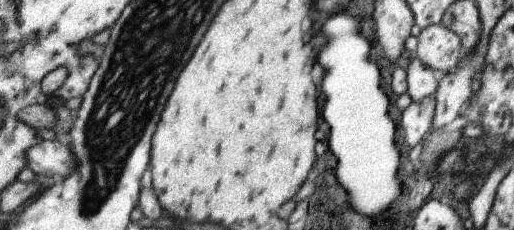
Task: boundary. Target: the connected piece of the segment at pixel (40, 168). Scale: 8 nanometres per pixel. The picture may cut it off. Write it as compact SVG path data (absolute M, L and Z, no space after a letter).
M42 140L29 147L26 152L27 165L36 175L46 177L66 177L74 171L74 157L68 147L62 147L58 141Z

